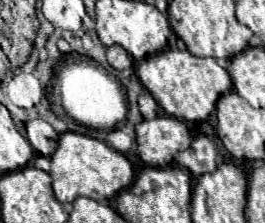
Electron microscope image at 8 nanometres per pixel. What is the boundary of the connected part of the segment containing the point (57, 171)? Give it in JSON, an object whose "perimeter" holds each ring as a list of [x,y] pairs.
{"perimeter":[[[62,133],[58,141],[58,149],[52,155],[52,189],[60,203],[72,203],[76,197],[90,197],[96,201],[104,201],[118,194],[118,191],[130,187],[134,179],[132,165],[120,151],[108,147],[104,141],[78,135],[78,133]]]}

